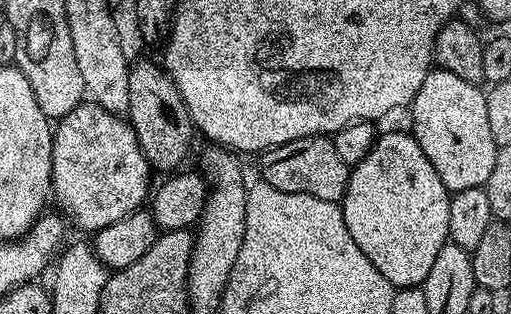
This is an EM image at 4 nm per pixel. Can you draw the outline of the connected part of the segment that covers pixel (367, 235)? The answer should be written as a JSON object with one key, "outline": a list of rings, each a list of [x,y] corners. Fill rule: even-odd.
{"outline":[[[394,130],[391,134],[379,133],[375,137],[370,151],[351,169],[346,195],[340,203],[344,224],[348,224],[348,232],[352,232],[352,240],[356,240],[356,244],[360,244],[360,252],[364,252],[364,256],[368,256],[368,260],[372,260],[372,264],[376,264],[376,272],[380,272],[380,276],[384,276],[384,280],[388,280],[396,288],[421,286],[426,281],[428,271],[431,270],[436,256],[440,256],[440,248],[446,245],[450,236],[448,232],[448,208],[452,197],[451,191],[447,190],[444,180],[440,180],[436,168],[432,168],[432,160],[428,160],[428,156],[424,156],[424,148],[420,148],[420,144],[415,140],[413,133],[405,133],[401,134],[400,131]]]}

